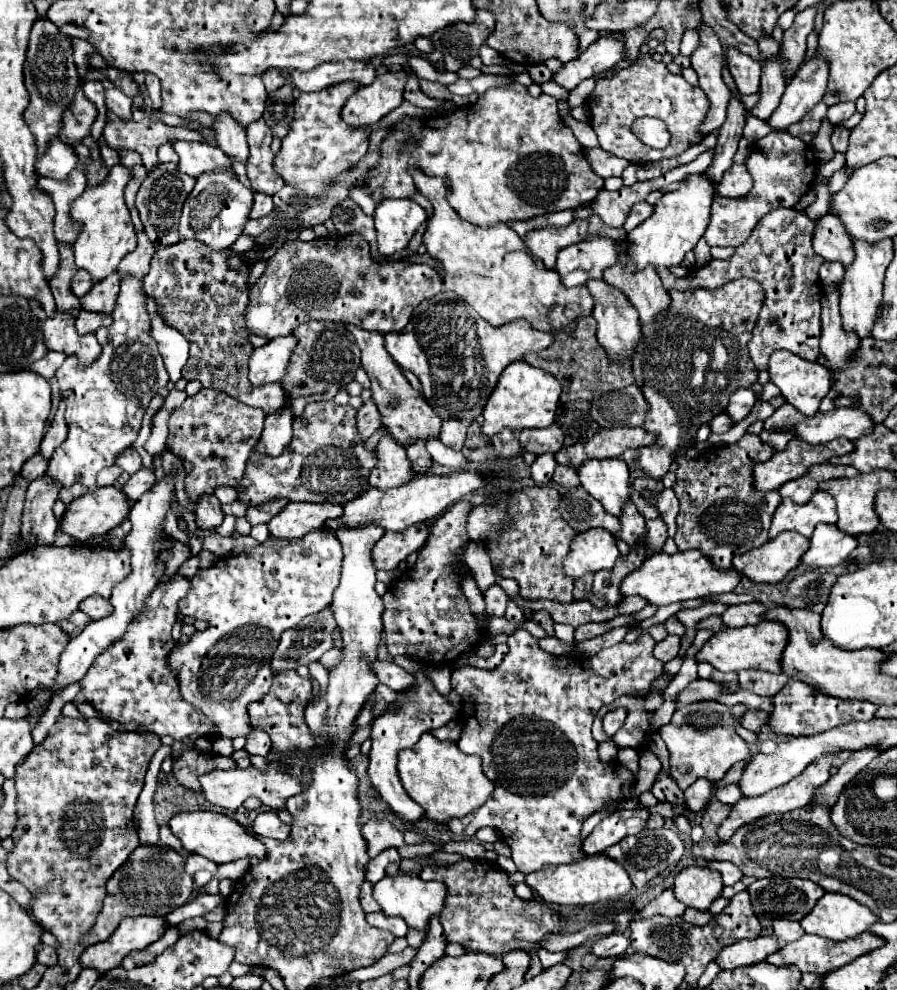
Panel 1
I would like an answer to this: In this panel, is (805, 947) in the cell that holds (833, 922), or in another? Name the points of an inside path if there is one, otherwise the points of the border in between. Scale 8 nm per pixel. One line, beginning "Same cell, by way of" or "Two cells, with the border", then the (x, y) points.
Two cells, with the border (807, 933), (815, 934), (834, 942), (843, 942), (848, 938), (858, 937), (862, 932), (868, 930)

